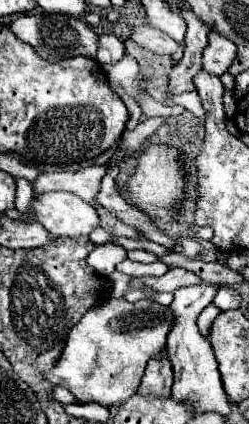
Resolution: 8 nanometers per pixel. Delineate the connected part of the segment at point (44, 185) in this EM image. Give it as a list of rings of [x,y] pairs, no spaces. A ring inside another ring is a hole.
[[[87,166],[75,172],[49,172],[49,174],[41,174],[33,182],[33,188],[35,194],[45,194],[51,190],[67,190],[77,194],[85,202],[93,202],[105,172],[107,172],[105,166]]]

